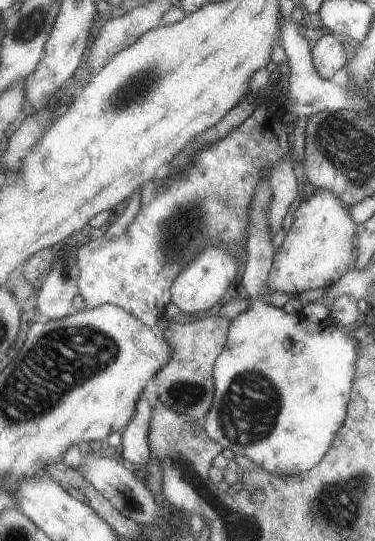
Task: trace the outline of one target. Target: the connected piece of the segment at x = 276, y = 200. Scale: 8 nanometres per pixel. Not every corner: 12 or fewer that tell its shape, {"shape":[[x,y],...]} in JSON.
{"shape":[[294,152],[268,173],[268,220],[273,235],[301,189]]}

